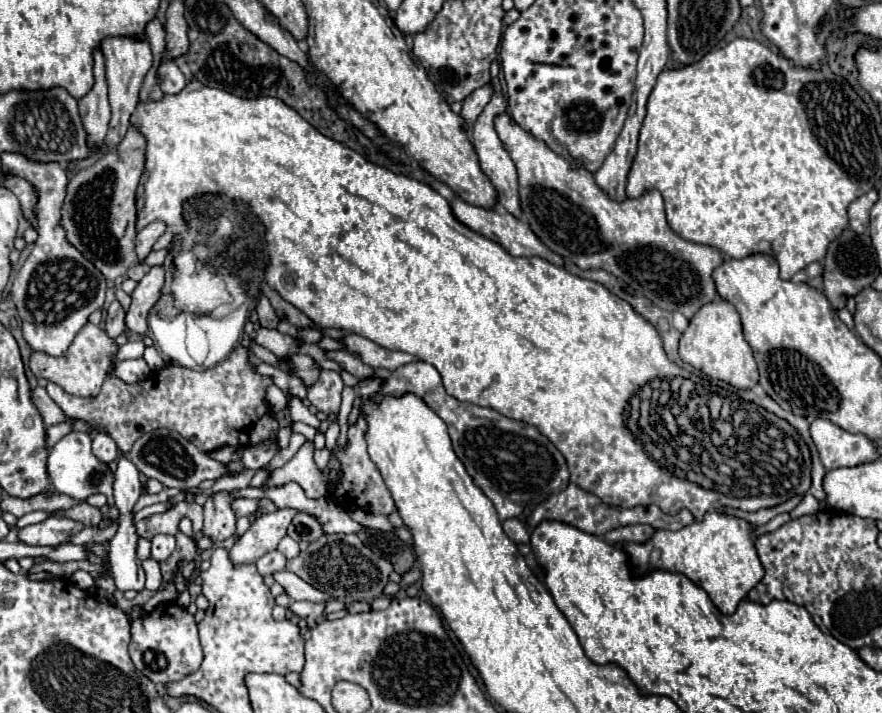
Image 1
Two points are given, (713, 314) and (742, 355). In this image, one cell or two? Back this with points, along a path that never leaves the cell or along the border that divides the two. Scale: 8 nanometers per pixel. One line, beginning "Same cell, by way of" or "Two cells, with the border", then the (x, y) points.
Same cell, by way of (717, 326)

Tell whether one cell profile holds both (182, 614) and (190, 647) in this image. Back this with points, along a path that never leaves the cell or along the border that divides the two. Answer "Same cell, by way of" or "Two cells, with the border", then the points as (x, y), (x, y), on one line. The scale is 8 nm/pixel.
Same cell, by way of (180, 631)

